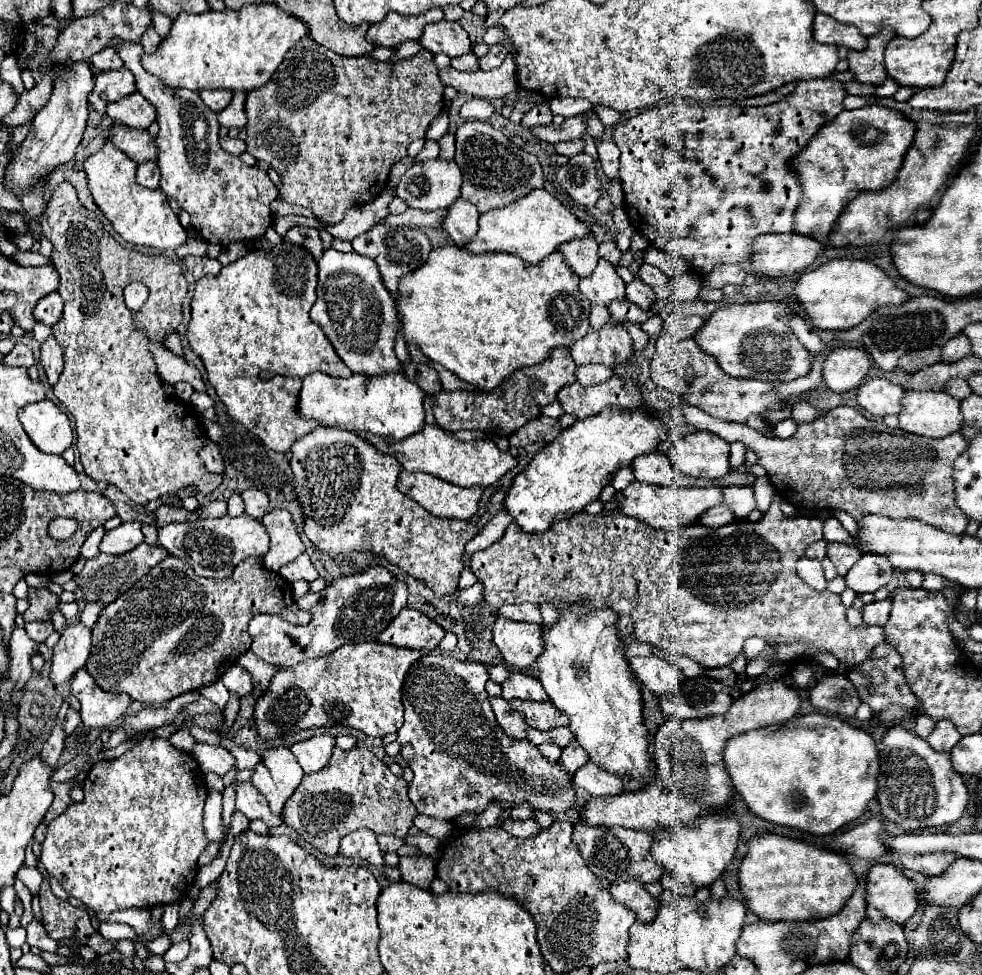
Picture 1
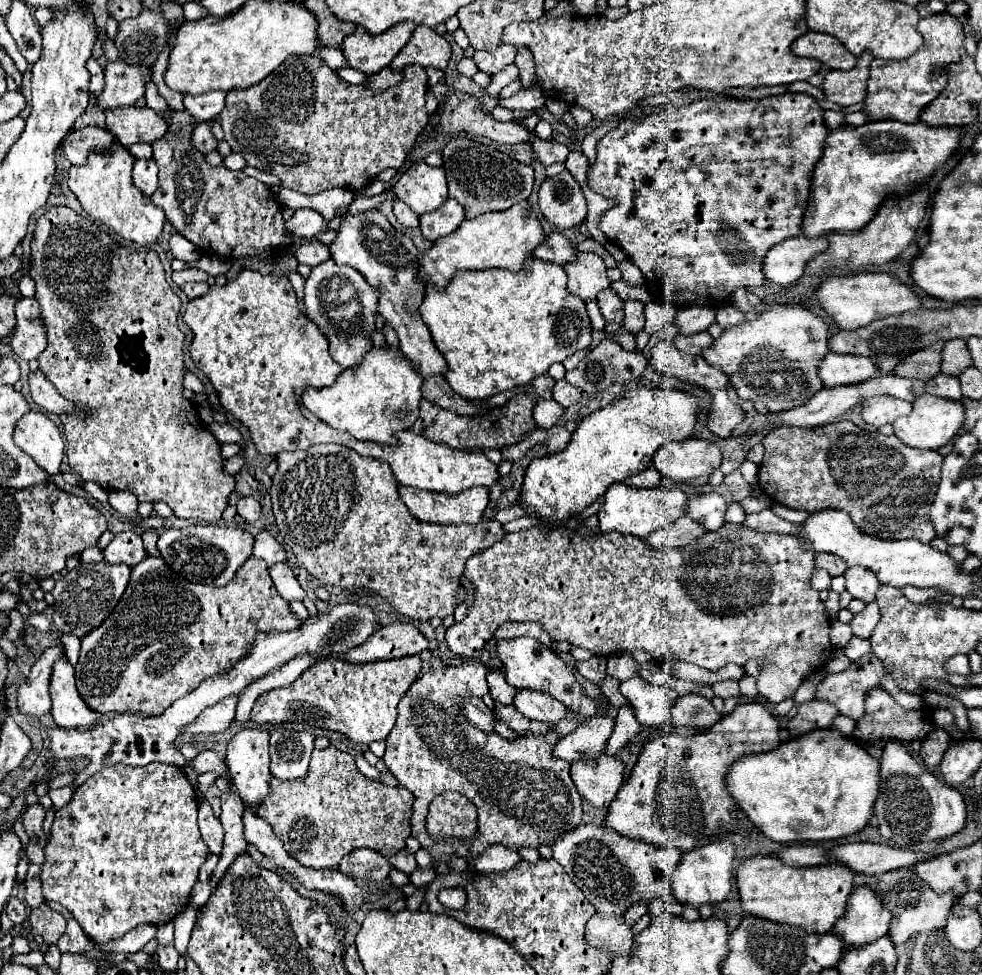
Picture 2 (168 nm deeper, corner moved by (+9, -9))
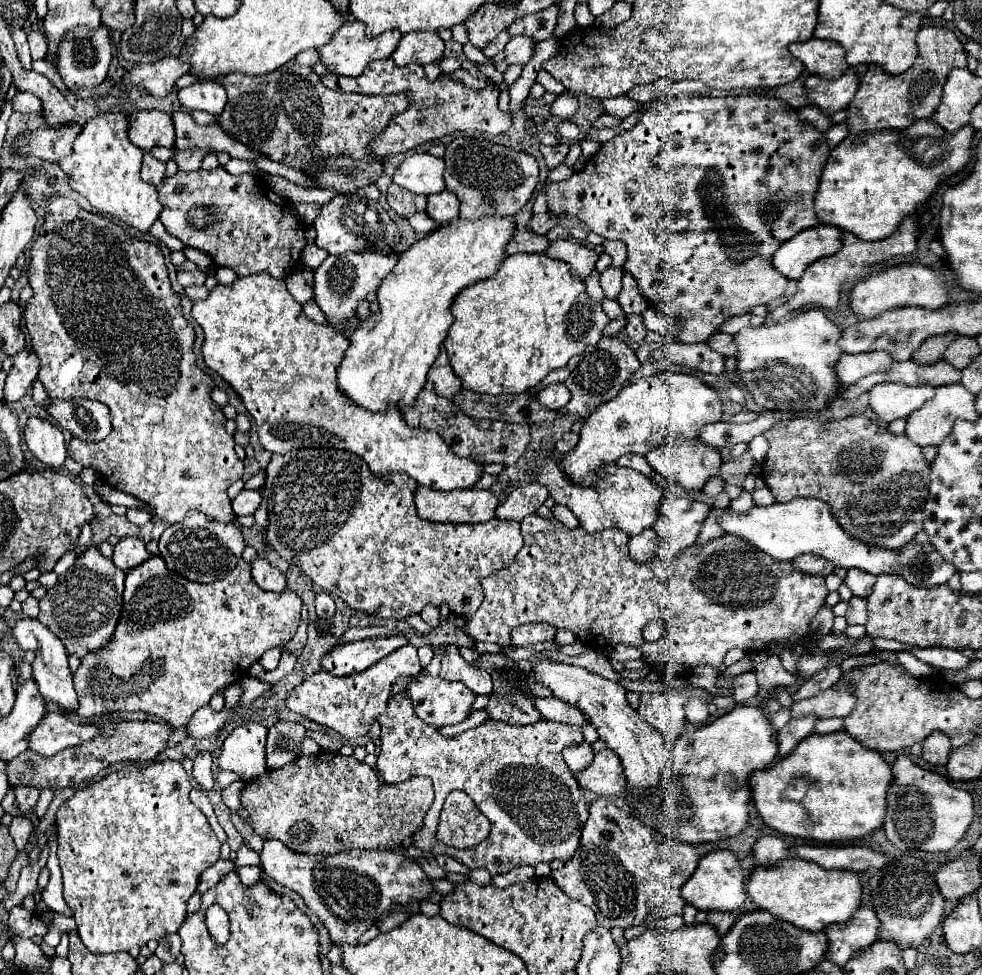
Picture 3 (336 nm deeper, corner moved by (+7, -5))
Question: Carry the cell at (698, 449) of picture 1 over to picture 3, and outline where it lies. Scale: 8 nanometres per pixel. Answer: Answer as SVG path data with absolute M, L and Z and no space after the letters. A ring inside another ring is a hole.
M679 439L679 441L673 441L673 443L661 445L653 451L649 451L645 455L645 459L651 465L653 473L661 475L669 485L677 485L677 487L681 487L689 493L701 491L703 485L707 483L707 479L717 475L719 467L721 467L719 451L713 451L713 447L705 447L705 443L697 443L697 439L693 439L693 441Z

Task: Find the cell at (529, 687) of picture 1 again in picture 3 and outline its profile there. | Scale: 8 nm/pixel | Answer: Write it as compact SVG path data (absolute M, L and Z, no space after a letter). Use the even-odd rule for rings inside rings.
M557 697L535 699L535 707L539 709L541 717L547 719L547 721L571 723L571 725L579 725L579 727L585 725L585 715L583 715L577 707L565 703L565 701L561 701L561 699L557 699Z

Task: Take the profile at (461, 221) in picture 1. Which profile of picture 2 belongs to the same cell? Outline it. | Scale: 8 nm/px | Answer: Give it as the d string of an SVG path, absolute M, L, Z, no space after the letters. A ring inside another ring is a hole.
M447 199L447 203L443 203L443 207L439 211L427 213L421 217L421 233L425 239L429 241L437 241L445 235L451 235L455 231L455 227L459 227L465 219L465 211L463 207L459 207L459 203L455 203L453 199Z

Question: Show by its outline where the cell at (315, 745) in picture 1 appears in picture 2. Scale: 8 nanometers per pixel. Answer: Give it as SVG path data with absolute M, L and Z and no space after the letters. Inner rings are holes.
M285 731L271 733L271 773L279 779L303 779L309 771L311 751L315 747L315 735L309 731Z

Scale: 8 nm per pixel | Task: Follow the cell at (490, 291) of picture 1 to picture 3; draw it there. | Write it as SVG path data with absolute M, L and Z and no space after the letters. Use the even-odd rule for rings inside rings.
M515 253L507 257L499 265L495 277L465 287L455 297L451 313L455 323L449 327L449 335L443 343L451 367L465 389L487 395L529 391L549 371L565 367L573 355L581 355L587 345L595 345L603 337L603 329L609 323L601 303L587 299L585 283L571 275L569 265L555 261L545 253Z

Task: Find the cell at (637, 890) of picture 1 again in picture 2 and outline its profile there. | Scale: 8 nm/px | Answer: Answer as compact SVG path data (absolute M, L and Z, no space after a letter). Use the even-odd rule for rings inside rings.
M595 913L587 921L587 937L595 945L607 945L615 955L627 955L631 951L631 947L633 947L633 931L631 931L631 925L625 923L625 915L601 915L601 913Z

